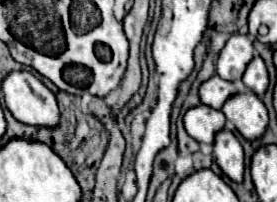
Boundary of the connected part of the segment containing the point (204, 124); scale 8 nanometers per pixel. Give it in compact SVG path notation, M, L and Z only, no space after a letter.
M199 104L195 108L191 108L185 118L185 130L191 138L195 138L197 142L205 142L205 144L213 144L215 142L215 134L219 130L225 128L227 118L221 110L209 108L205 104Z

